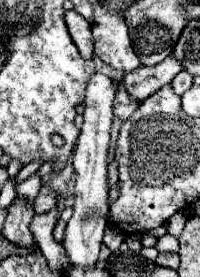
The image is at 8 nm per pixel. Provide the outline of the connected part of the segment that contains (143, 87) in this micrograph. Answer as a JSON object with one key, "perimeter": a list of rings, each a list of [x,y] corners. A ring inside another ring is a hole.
{"perimeter":[[[169,56],[167,60],[163,60],[157,66],[143,66],[141,64],[135,72],[125,74],[123,82],[127,86],[129,96],[133,100],[143,102],[147,96],[157,92],[161,86],[169,84],[181,70],[183,70],[183,64],[179,64],[179,60]]]}

